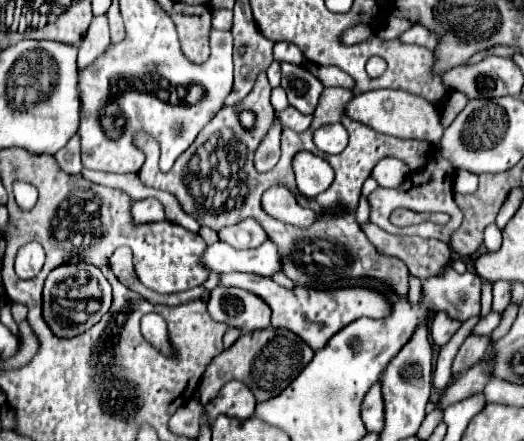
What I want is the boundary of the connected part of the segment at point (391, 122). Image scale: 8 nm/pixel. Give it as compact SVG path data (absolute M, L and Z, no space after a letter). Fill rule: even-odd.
M379 89L354 96L350 100L350 118L358 120L366 126L372 126L376 132L390 134L396 138L414 138L426 140L430 144L438 144L442 138L442 124L440 124L441 109L420 96L402 92L402 90Z

